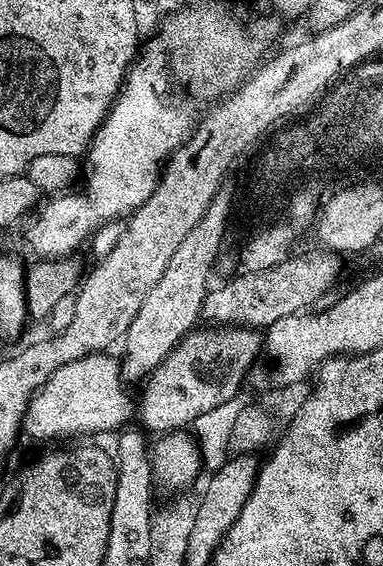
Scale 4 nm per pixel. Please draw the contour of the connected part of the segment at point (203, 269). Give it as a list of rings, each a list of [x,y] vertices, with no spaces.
[[[170,261],[162,273],[162,279],[146,297],[134,322],[124,336],[125,357],[121,358],[120,374],[127,381],[141,382],[164,361],[166,355],[195,328],[201,318],[205,295],[210,287],[208,277],[214,267],[209,263]]]

